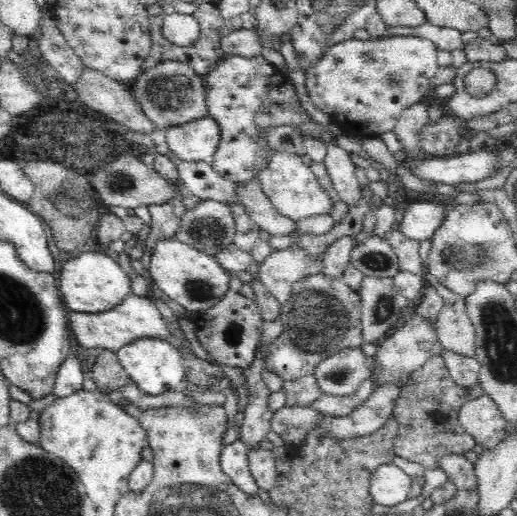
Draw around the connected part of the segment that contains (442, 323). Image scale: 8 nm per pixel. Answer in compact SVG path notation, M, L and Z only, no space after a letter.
M465 297L455 303L445 302L437 315L435 328L445 350L475 356L475 328L466 313Z

